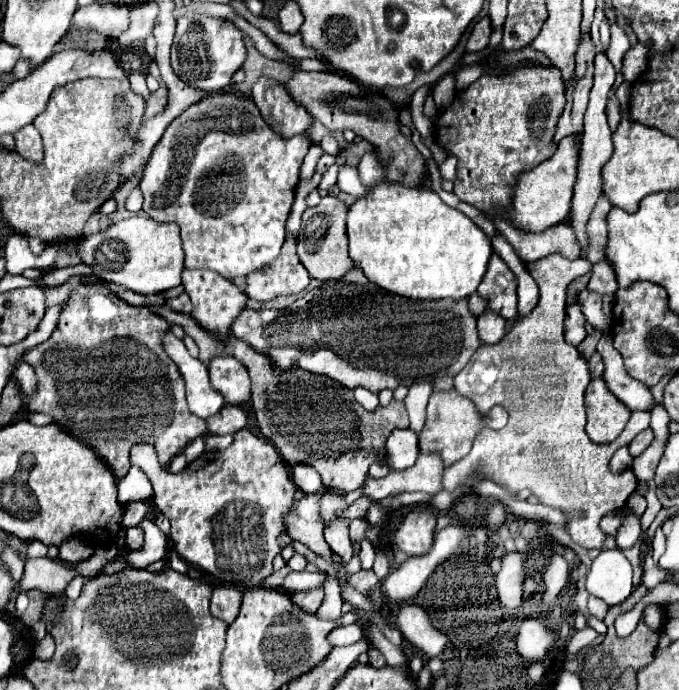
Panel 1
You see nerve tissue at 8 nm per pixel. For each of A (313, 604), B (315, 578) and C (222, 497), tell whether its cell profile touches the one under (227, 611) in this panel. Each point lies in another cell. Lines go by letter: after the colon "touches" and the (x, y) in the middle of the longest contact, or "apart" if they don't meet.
A: apart
B: apart
C: touches (233, 586)

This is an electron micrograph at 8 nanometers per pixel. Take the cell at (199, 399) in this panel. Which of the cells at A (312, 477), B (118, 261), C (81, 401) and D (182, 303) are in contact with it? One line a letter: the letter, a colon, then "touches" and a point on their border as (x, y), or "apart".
A: apart
B: apart
C: touches (181, 377)
D: apart

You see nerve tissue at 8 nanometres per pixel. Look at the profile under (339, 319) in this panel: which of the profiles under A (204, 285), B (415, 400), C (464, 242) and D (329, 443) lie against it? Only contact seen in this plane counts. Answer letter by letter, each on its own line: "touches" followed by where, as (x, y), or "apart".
A: touches (235, 320)
B: touches (420, 381)
C: touches (402, 295)
D: touches (290, 369)

